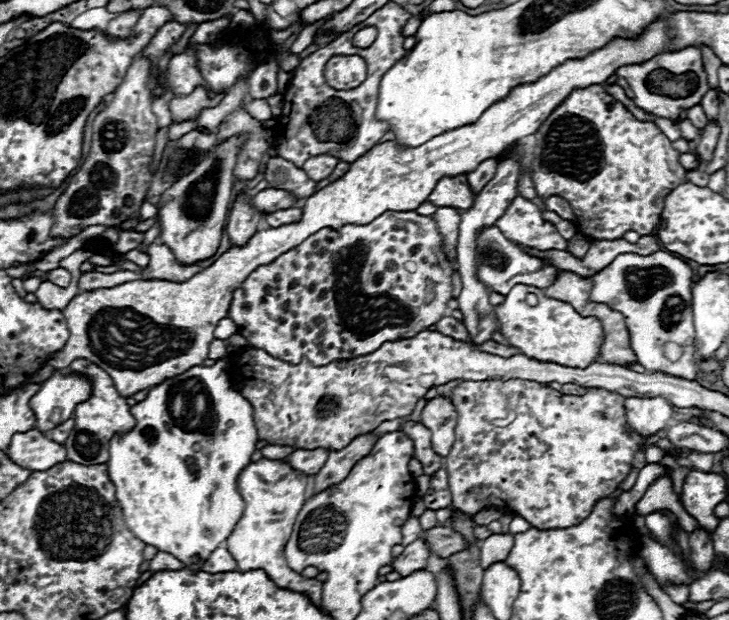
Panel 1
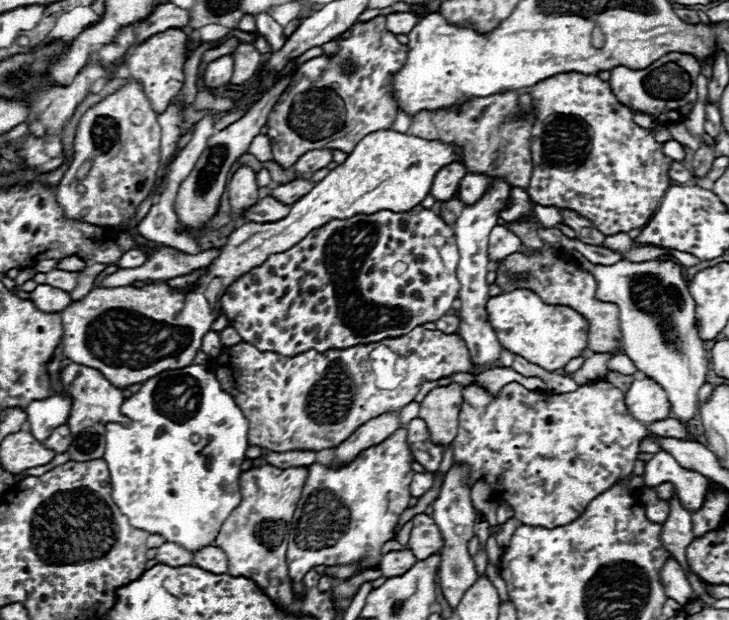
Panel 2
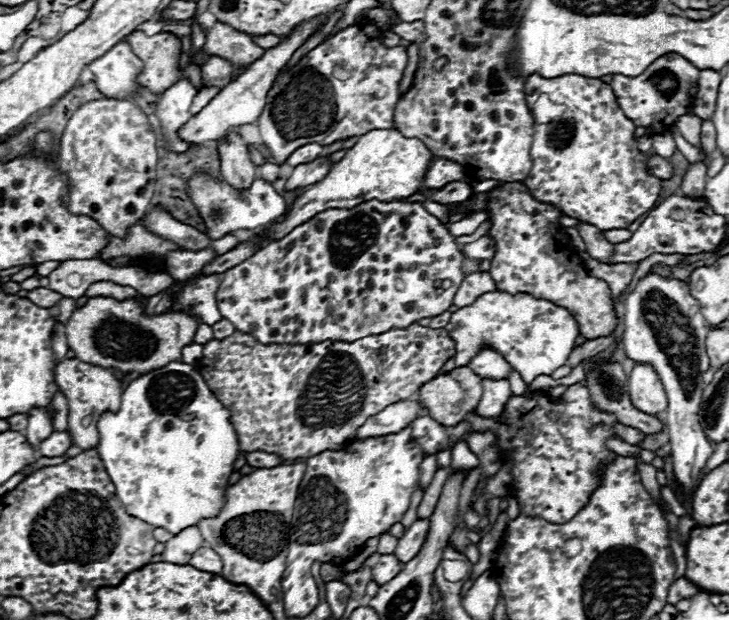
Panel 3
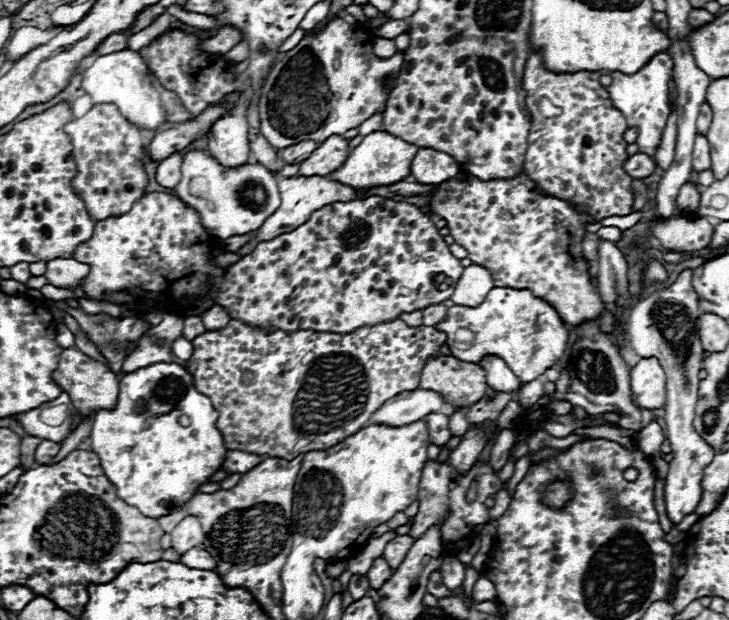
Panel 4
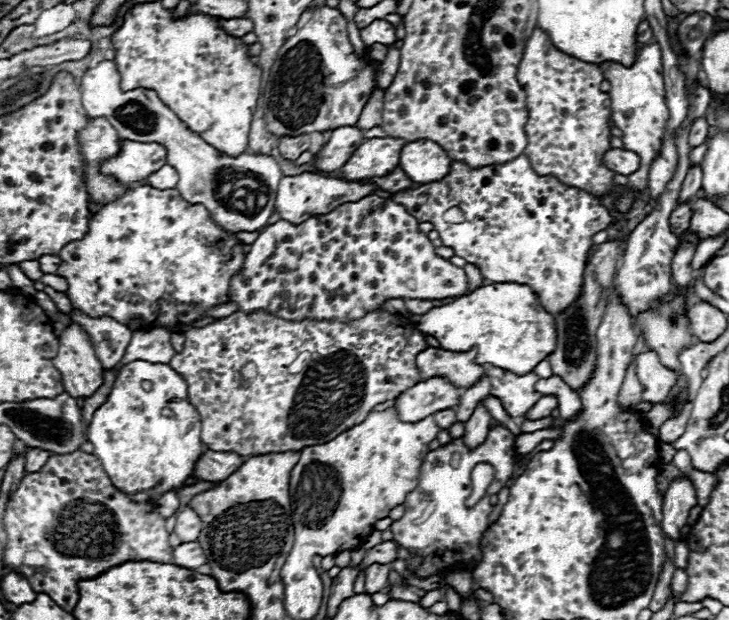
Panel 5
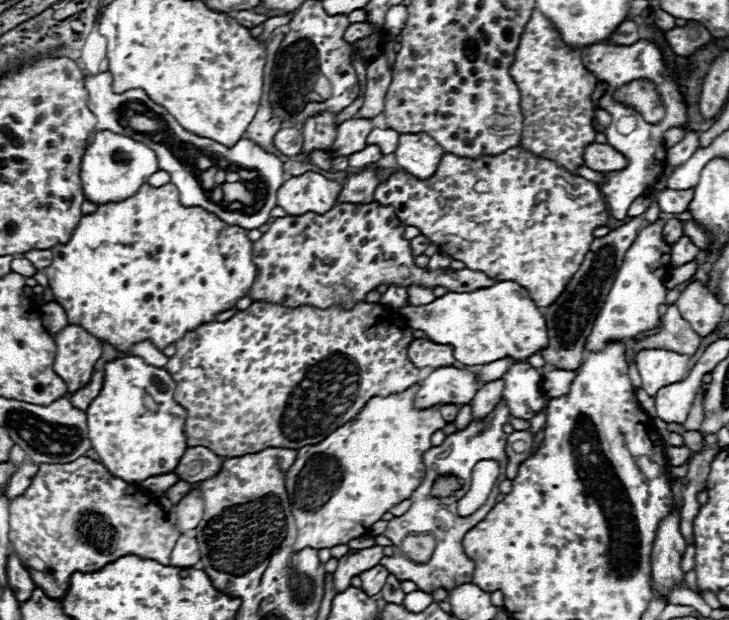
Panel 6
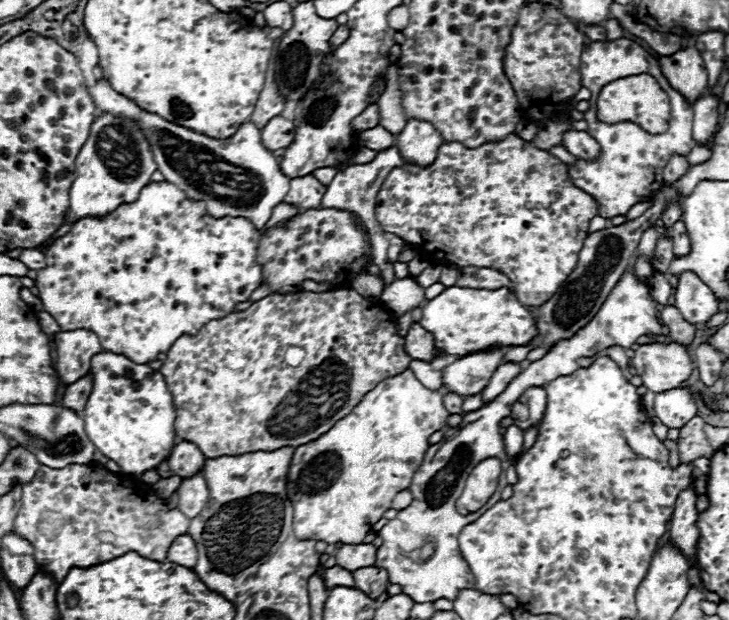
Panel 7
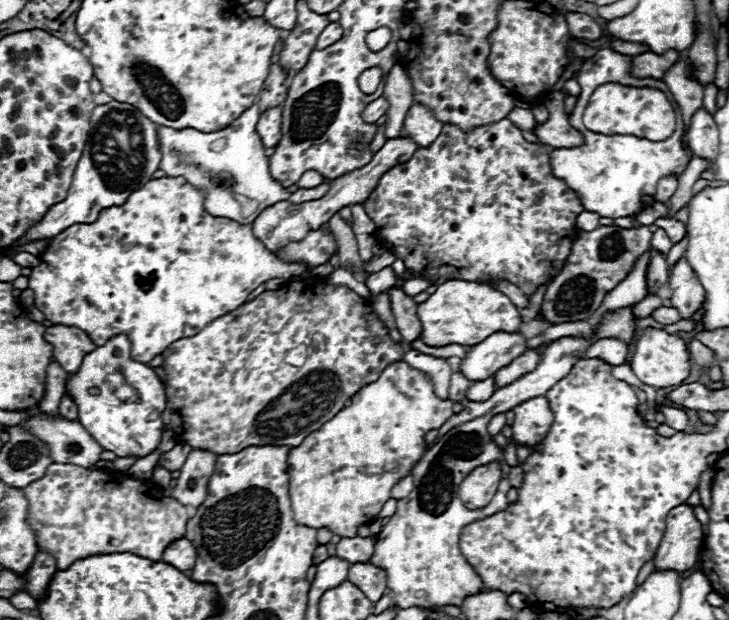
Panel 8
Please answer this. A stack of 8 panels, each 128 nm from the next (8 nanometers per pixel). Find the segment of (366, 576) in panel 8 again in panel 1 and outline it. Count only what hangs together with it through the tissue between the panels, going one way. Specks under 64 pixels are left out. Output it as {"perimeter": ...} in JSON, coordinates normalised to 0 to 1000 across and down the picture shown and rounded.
{"perimeter":[[[573,868],[565,877],[560,877],[546,900],[540,900],[538,913],[540,913],[540,923],[546,923],[549,929],[560,929],[565,923],[582,919],[587,900],[590,900],[590,887],[584,881],[584,871]]]}

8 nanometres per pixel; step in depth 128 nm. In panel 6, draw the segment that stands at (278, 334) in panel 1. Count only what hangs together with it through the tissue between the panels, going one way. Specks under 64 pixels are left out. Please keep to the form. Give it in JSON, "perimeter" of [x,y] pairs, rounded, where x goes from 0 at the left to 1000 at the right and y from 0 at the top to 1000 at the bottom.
{"perimeter":[[[516,323],[508,329],[461,329],[461,335],[450,339],[447,345],[422,342],[417,348],[390,348],[370,358],[368,374],[359,377],[357,387],[346,394],[346,423],[351,426],[354,445],[337,477],[348,487],[365,484],[373,490],[384,490],[392,497],[409,494],[431,494],[431,497],[453,497],[458,490],[469,494],[472,500],[486,497],[488,487],[502,484],[508,468],[516,468],[521,458],[529,461],[551,461],[560,465],[565,458],[584,461],[595,468],[598,461],[609,461],[615,471],[647,471],[653,465],[669,465],[680,458],[680,452],[669,448],[664,439],[656,435],[617,435],[617,432],[573,432],[568,426],[562,387],[554,384],[557,361],[543,348],[538,332],[524,332]]]}

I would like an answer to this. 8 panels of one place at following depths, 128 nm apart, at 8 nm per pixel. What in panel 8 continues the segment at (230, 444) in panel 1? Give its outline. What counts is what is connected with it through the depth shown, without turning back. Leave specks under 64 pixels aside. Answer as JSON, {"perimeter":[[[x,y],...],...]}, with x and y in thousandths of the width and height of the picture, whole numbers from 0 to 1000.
{"perimeter":[[[170,542],[151,545],[143,558],[115,574],[110,600],[96,603],[91,632],[104,645],[110,684],[143,726],[165,739],[198,739],[209,732],[222,710],[222,665],[228,661],[225,619],[203,587],[187,584],[176,568],[167,568],[165,552],[170,555]]]}

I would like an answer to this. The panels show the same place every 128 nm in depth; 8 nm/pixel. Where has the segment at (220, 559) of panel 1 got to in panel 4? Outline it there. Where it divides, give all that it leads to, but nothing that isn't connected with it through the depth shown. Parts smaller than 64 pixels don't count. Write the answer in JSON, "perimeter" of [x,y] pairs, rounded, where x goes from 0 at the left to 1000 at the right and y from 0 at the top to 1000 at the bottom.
{"perimeter":[[[274,881],[269,884],[261,884],[250,900],[247,906],[258,916],[269,916],[269,919],[296,919],[296,903]]]}

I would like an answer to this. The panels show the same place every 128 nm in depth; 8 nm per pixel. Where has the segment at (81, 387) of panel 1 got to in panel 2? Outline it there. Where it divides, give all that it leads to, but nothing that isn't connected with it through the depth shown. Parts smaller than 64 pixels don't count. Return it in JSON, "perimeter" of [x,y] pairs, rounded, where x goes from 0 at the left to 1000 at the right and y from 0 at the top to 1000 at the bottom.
{"perimeter":[[[71,635],[60,645],[47,645],[36,655],[38,684],[49,710],[63,710],[71,700],[71,690],[91,684],[99,658],[99,639]]]}

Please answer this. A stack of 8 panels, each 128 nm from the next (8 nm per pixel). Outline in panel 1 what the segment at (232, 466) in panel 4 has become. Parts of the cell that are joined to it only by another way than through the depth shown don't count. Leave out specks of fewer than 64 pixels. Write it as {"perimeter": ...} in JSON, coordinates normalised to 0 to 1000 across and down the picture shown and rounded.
{"perimeter":[[[447,723],[406,726],[392,742],[395,742],[395,748],[401,748],[401,755],[406,755],[406,758],[412,758],[412,761],[425,768],[425,765],[433,765],[444,752],[450,732],[453,732],[453,726],[447,726]]]}

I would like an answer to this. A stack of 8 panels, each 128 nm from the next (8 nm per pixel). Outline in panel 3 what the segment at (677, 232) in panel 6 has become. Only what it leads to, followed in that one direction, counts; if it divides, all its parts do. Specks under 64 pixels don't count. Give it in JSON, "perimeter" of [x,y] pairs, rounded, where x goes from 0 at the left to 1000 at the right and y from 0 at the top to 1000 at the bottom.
{"perimeter":[[[960,258],[955,265],[947,265],[938,290],[936,290],[936,313],[938,316],[963,316],[966,297],[968,297],[968,261]]]}

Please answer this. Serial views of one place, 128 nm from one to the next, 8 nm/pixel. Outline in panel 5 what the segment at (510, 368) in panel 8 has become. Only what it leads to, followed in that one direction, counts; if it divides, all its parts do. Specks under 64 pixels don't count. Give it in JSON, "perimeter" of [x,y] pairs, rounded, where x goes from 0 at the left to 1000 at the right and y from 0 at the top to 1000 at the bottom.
{"perimeter":[[[661,648],[653,655],[653,665],[645,671],[645,677],[639,681],[639,687],[636,687],[636,716],[647,726],[647,723],[653,723],[653,719],[658,719],[664,710],[667,710],[667,703],[669,703],[669,697],[672,697],[672,687],[675,687],[675,681],[678,681],[678,674],[667,665],[667,658],[661,655]]]}

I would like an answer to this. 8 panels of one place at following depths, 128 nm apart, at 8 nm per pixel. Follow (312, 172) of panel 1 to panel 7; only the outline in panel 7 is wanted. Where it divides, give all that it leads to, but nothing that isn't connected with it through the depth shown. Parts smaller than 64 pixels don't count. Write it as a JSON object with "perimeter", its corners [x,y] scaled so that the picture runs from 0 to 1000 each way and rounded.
{"perimeter":[[[387,187],[373,190],[365,206],[359,210],[359,229],[368,242],[384,242],[395,239],[406,219],[406,206],[401,197],[390,194]]]}

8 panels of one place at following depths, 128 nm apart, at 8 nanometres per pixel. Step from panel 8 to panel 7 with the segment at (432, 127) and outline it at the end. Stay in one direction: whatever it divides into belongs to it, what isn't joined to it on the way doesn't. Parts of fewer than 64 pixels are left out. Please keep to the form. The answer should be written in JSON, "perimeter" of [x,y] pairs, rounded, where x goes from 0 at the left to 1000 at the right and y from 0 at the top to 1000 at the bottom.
{"perimeter":[[[560,194],[554,210],[543,219],[543,239],[554,261],[573,265],[579,271],[598,258],[601,239],[606,235],[606,219],[593,206],[593,200],[579,194]]]}

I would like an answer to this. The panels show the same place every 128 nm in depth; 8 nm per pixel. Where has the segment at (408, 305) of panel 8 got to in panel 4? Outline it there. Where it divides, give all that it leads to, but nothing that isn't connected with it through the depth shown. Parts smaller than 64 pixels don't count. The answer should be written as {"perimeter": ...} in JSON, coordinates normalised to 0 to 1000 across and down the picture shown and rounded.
{"perimeter":[[[601,574],[584,584],[576,626],[606,635],[626,658],[645,658],[664,639],[669,619],[667,600],[656,587],[634,584],[623,574]]]}

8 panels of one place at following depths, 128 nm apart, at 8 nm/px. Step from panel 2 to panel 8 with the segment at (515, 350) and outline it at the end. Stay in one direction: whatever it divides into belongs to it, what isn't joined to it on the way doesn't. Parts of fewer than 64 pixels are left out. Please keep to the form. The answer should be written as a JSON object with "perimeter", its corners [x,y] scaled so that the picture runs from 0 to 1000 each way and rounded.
{"perimeter":[[[615,452],[573,494],[573,513],[579,523],[579,552],[595,561],[631,555],[650,558],[667,548],[678,535],[713,535],[716,510],[711,497],[686,468],[642,452]]]}

